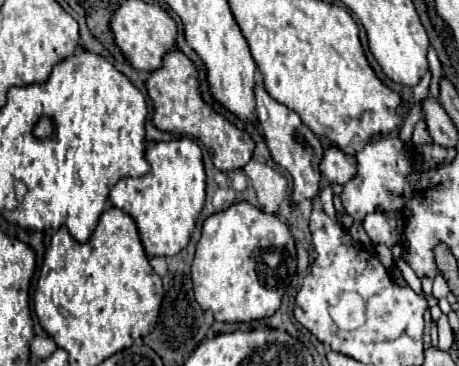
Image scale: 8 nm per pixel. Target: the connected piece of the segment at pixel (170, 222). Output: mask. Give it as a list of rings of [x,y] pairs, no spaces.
[[[181,137],[177,141],[153,143],[145,151],[145,159],[151,165],[151,171],[139,179],[125,177],[109,193],[113,207],[125,211],[133,217],[139,239],[149,257],[177,255],[189,243],[189,235],[195,229],[197,217],[205,203],[205,171],[199,145]]]

